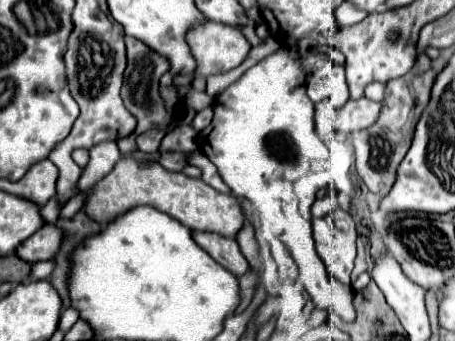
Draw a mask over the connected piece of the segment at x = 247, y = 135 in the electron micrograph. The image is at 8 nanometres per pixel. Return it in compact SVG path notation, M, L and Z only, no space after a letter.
M279 49L277 53L261 59L257 65L249 67L235 83L231 83L221 95L213 101L213 121L199 133L199 147L209 157L209 161L217 167L219 177L231 187L233 195L245 197L255 207L255 213L261 221L273 227L275 237L285 245L287 253L295 261L299 269L299 281L305 291L313 299L319 309L335 311L345 321L355 319L353 309L353 293L349 287L331 279L325 271L323 261L315 251L315 241L311 233L311 205L315 201L315 193L329 185L333 175L333 161L329 149L323 145L313 127L313 103L305 93L307 81L301 69L301 61L295 61L287 49Z

